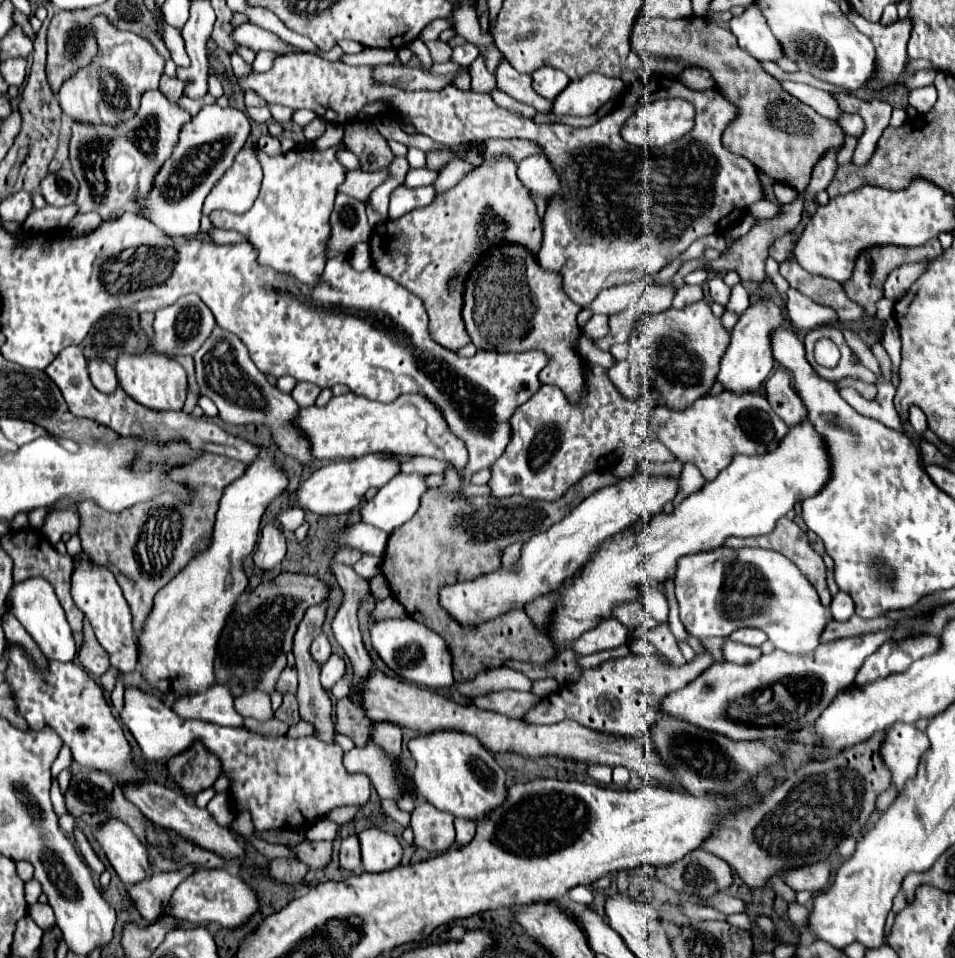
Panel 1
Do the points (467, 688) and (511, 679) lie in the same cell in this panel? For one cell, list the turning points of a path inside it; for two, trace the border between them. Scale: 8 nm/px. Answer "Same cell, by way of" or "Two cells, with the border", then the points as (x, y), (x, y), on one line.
Same cell, by way of (489, 681)

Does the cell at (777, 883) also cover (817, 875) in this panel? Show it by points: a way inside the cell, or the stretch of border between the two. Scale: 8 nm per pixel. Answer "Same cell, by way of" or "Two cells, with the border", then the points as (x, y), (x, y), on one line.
Two cells, with the border (780, 875), (783, 881), (796, 892)

